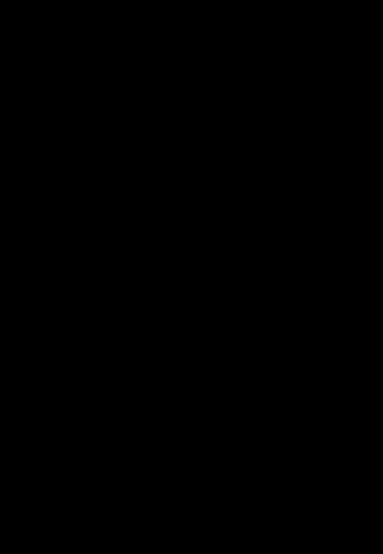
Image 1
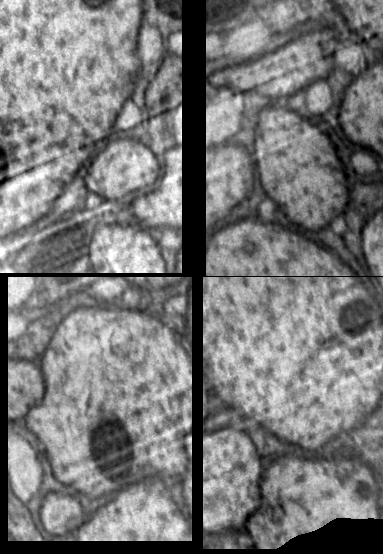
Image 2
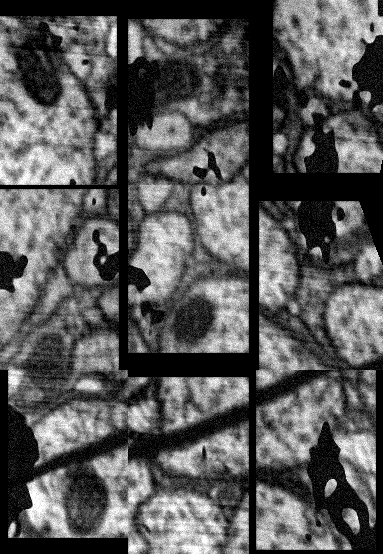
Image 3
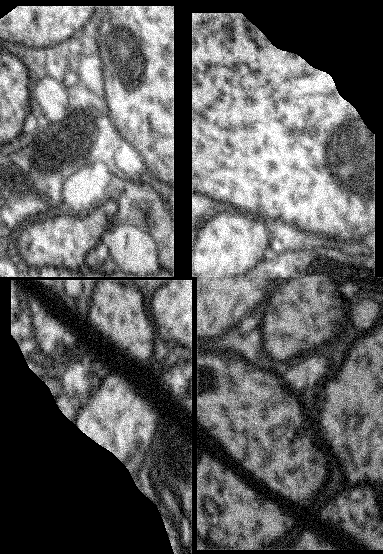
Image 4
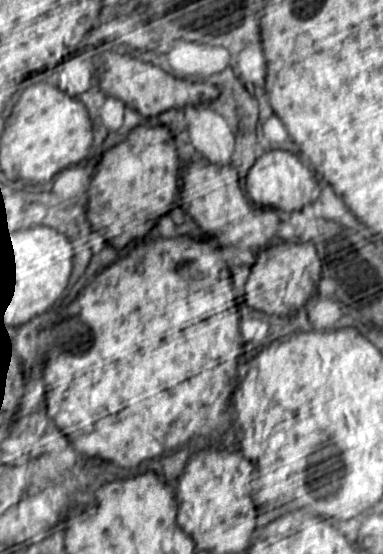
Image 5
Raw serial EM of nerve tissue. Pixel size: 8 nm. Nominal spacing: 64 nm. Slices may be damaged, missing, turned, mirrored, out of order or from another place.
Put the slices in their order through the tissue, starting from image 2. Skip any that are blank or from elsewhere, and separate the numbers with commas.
2, 5, 4, 3

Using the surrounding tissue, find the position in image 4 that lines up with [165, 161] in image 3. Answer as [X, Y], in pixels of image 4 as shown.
[102, 211]

